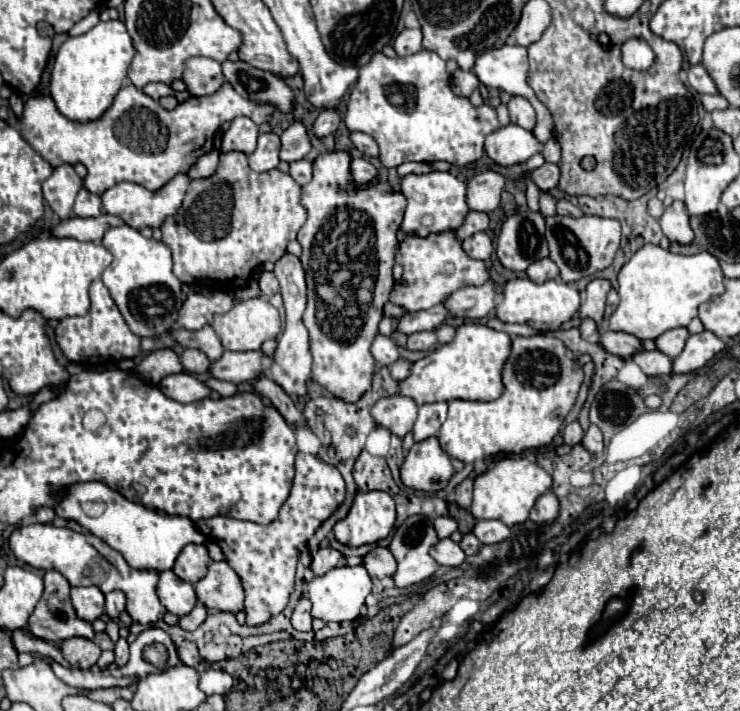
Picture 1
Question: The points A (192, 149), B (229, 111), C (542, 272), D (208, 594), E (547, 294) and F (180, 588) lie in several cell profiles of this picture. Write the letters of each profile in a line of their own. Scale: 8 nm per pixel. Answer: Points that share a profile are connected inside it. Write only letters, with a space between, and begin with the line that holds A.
A B
C
D
E
F

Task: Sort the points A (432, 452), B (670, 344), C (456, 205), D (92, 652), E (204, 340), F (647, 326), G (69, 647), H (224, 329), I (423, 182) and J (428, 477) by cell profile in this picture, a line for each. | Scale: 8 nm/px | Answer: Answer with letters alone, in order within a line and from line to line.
A J
B
C I
D G
E
F
H

